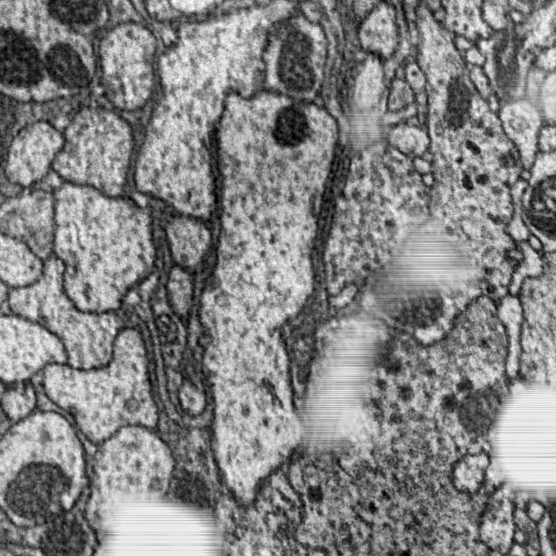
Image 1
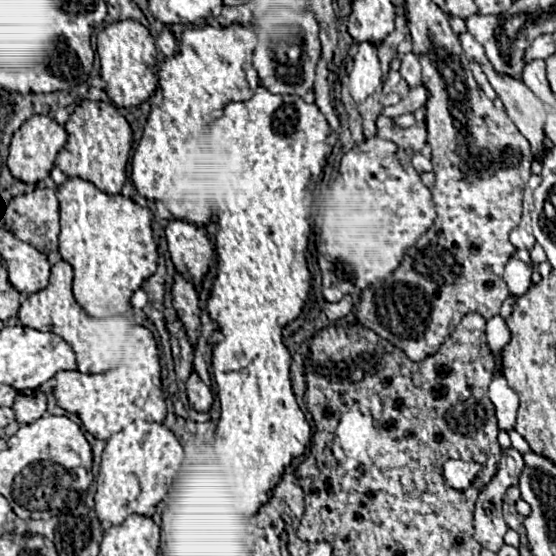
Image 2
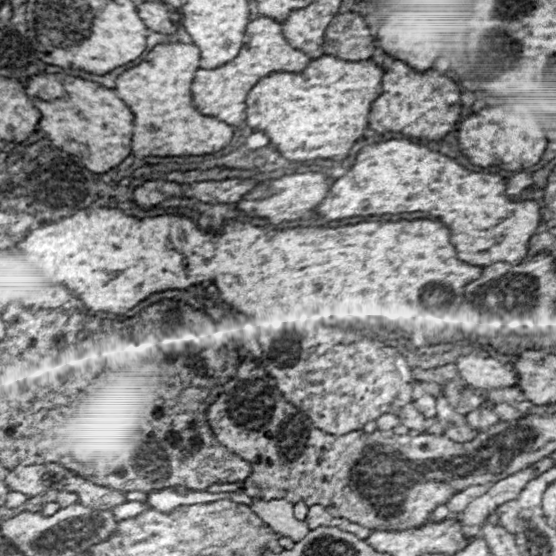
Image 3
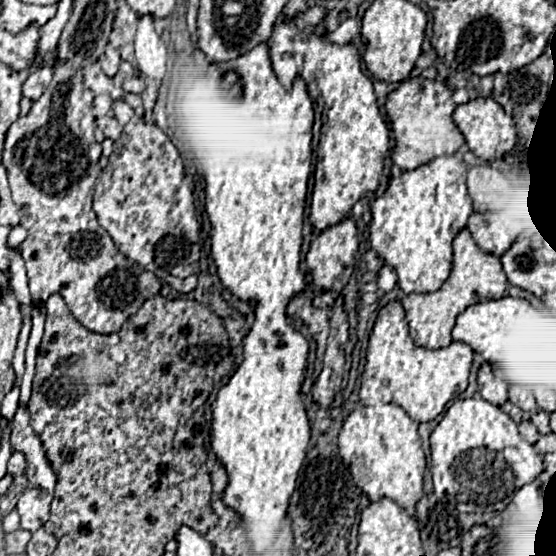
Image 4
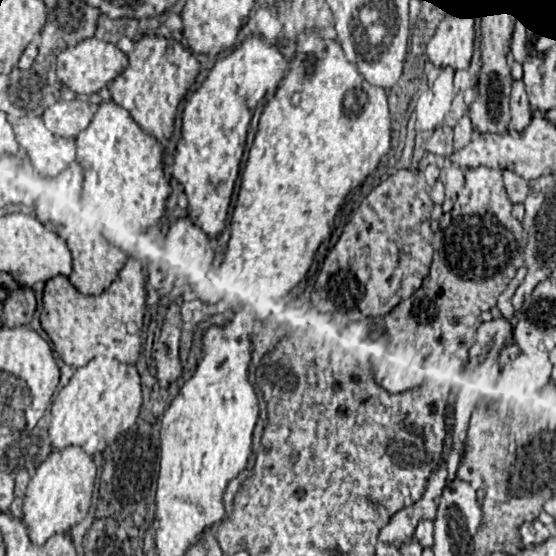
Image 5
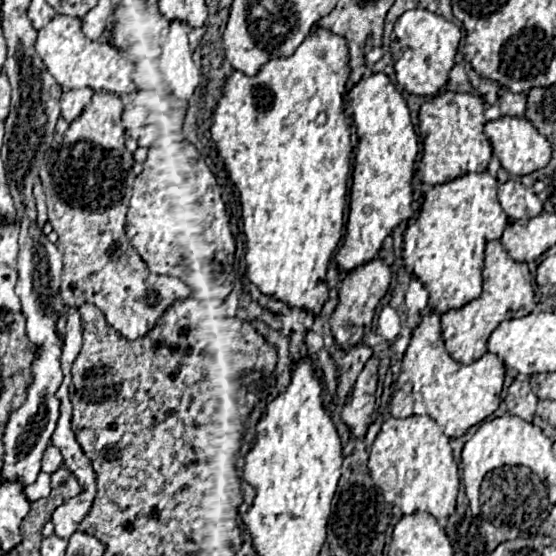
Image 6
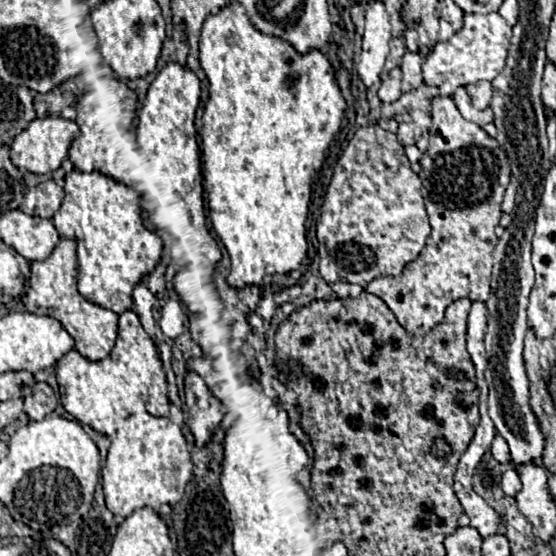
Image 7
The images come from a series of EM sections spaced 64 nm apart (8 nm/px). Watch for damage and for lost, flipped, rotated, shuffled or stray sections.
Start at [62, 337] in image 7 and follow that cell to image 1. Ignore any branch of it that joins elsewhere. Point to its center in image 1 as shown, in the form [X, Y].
[12, 349]

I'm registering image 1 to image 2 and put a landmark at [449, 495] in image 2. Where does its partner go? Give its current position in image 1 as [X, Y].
[456, 495]

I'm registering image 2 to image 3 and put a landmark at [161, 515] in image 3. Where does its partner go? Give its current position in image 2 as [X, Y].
[520, 406]

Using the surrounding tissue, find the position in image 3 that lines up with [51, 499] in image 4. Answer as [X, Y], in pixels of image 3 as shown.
[39, 462]

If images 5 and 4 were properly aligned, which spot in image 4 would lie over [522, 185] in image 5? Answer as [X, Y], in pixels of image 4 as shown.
[32, 83]

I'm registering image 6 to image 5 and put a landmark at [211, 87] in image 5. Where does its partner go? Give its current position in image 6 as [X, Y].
[403, 126]

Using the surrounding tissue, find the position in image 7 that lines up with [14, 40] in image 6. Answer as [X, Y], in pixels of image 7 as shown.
[537, 38]

